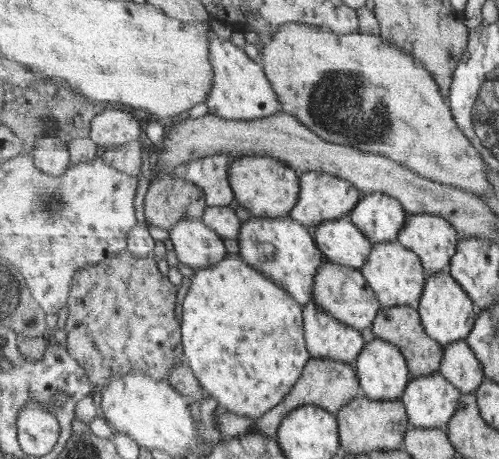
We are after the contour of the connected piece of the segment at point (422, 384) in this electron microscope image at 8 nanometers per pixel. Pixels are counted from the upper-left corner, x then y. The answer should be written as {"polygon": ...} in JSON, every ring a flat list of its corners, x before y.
{"polygon":[[441,372,411,379,402,396,401,402,408,411,409,422,412,427,434,429,440,428,444,432,449,430,450,419,456,414,461,404,461,390,454,386]]}

